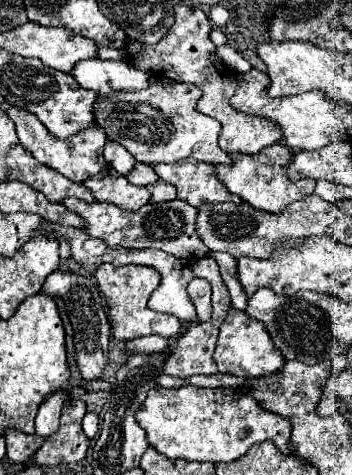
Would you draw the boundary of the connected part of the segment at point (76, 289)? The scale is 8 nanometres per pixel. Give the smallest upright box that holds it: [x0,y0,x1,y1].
[43,272,111,380]

